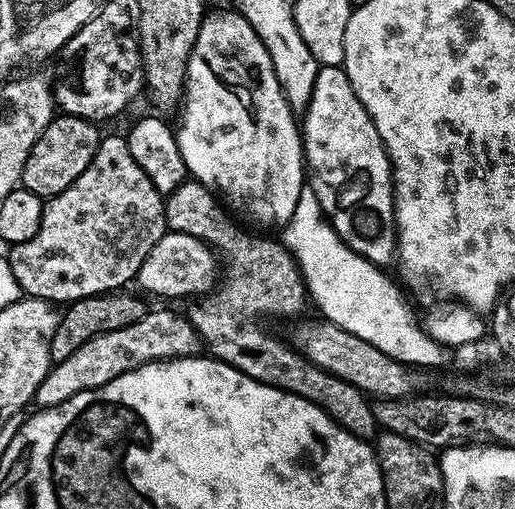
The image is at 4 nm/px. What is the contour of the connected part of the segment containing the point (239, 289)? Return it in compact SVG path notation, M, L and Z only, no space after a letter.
M187 180L183 184L179 184L179 188L175 188L167 195L165 198L165 224L170 231L178 230L212 244L223 259L223 281L212 292L198 297L192 303L194 306L187 311L189 322L201 335L204 349L217 361L227 362L239 372L243 372L263 384L311 400L311 404L323 408L323 412L327 412L327 416L331 416L331 420L335 420L356 438L372 439L378 433L379 427L373 415L373 402L366 394L359 388L347 384L347 380L339 380L339 376L319 368L313 362L308 362L300 352L293 349L288 341L280 342L275 335L268 334L257 323L256 314L298 313L297 315L300 315L302 313L300 310L304 308L305 302L307 306L305 277L302 276L301 269L297 267L297 261L293 258L293 253L286 248L284 241L277 239L276 242L273 239L276 237L262 236L260 233L257 233L258 235L248 234L247 231L240 230L236 226L238 223L231 217L230 211L219 201L218 195L196 180Z

